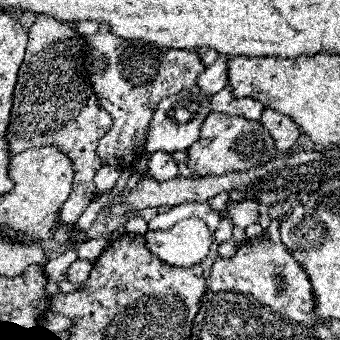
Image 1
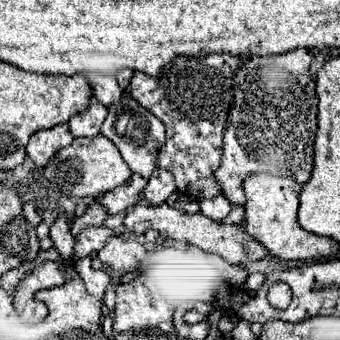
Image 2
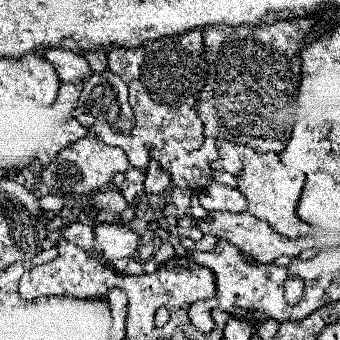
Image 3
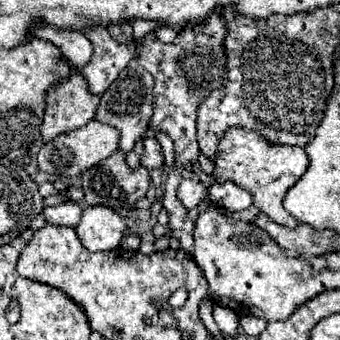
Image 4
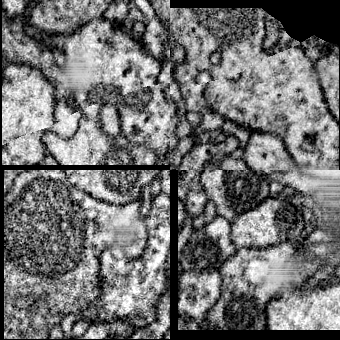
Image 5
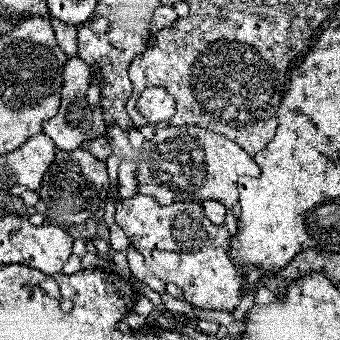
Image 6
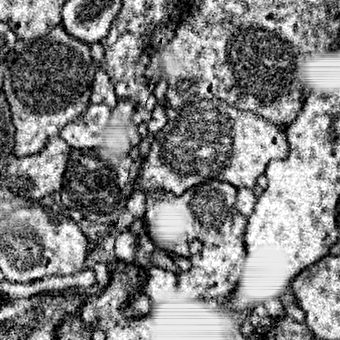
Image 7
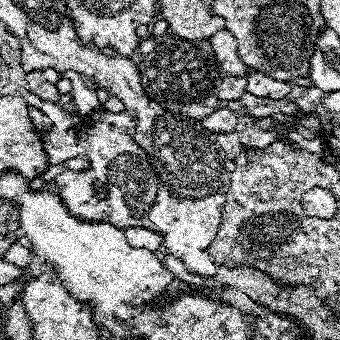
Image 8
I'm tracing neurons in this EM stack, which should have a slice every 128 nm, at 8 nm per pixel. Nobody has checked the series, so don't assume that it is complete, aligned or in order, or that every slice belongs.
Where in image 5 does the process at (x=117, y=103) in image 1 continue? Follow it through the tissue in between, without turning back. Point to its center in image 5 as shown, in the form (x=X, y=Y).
(x=131, y=288)

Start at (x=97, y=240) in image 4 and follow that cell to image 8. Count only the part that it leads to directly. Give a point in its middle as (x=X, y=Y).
(x=112, y=0)

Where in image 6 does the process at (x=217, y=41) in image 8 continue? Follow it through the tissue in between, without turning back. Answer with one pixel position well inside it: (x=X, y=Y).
(x=69, y=128)

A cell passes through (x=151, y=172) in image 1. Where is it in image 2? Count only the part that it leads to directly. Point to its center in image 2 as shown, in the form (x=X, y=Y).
(x=162, y=184)

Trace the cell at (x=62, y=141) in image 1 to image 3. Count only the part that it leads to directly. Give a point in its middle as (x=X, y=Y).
(x=254, y=75)

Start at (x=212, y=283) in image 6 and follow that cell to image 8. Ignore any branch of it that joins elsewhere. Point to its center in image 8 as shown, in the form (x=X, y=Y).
(x=118, y=173)

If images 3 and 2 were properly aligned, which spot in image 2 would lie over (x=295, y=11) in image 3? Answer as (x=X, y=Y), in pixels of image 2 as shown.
(x=320, y=35)

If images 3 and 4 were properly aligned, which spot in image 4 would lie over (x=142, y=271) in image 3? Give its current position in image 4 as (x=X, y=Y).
(x=140, y=256)

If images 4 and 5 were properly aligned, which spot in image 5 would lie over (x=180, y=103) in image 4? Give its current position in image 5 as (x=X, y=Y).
(x=146, y=238)

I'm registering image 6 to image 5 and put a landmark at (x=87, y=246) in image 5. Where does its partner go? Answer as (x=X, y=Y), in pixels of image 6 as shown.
(x=187, y=86)

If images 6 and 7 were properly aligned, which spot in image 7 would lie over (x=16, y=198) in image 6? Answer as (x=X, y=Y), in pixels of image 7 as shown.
(x=38, y=203)

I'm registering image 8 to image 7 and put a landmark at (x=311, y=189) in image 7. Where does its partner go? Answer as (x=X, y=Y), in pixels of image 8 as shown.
(x=155, y=302)

